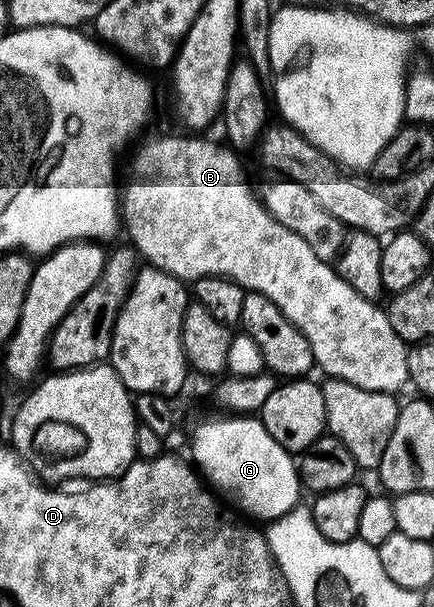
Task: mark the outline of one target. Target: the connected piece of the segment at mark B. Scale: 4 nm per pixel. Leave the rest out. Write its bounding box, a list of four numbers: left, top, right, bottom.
[121,136,409,395]

